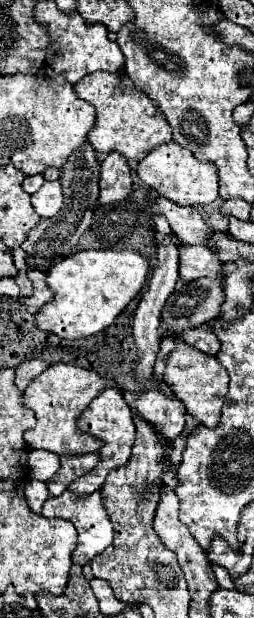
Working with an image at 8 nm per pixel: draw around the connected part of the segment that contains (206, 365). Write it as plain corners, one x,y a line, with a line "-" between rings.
175,337
175,341
175,350
167,356
167,368
163,374
163,382
169,384
175,396
185,402
185,408
191,416
195,416
207,428
215,428
219,424
223,398
229,386
227,370
215,360
215,356
203,354
193,346
187,346
181,337

